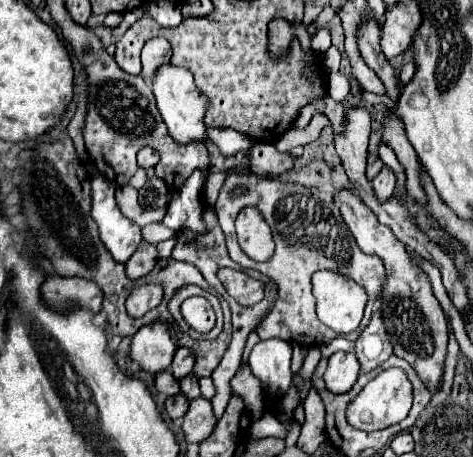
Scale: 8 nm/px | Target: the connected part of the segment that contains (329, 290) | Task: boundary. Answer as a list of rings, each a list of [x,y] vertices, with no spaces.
[[[319,270],[312,276],[312,291],[317,300],[319,320],[337,334],[353,332],[367,304],[367,292],[347,280],[347,276],[331,270]]]

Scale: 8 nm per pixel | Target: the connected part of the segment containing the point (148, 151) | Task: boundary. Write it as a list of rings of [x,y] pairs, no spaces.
[[[145,146],[145,148],[141,148],[139,150],[139,154],[137,154],[137,162],[139,162],[139,166],[141,168],[155,168],[155,164],[159,162],[159,154],[153,150],[153,148],[149,148],[149,146]]]

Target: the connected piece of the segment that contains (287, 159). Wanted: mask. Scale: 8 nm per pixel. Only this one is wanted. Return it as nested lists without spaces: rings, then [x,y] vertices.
[[[257,142],[251,148],[251,170],[257,174],[281,174],[295,164],[295,156],[279,152],[275,144]]]

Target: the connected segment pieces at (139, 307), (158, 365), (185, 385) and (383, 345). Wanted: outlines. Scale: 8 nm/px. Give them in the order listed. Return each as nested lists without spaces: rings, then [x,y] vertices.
[[[143,284],[133,288],[127,298],[127,312],[131,316],[143,316],[151,308],[155,308],[163,299],[163,288],[158,284]]]
[[[161,322],[139,328],[139,332],[131,340],[131,360],[151,374],[167,370],[175,350],[177,346],[169,338],[169,332]]]
[[[187,374],[183,380],[179,380],[179,384],[181,384],[181,394],[185,394],[187,400],[193,400],[193,398],[201,396],[199,384],[197,384],[197,376],[195,376],[195,374]]]
[[[381,310],[373,312],[369,326],[355,340],[355,354],[357,354],[357,360],[361,364],[361,372],[375,370],[393,354],[391,342],[387,340],[387,332],[383,328]]]

